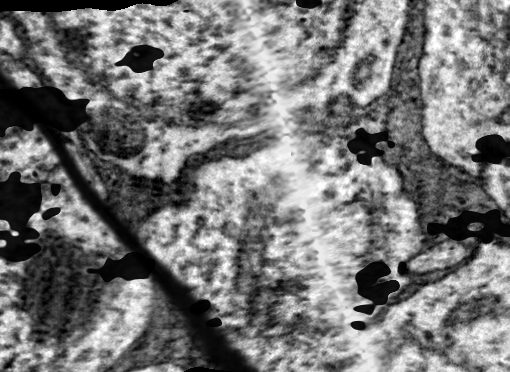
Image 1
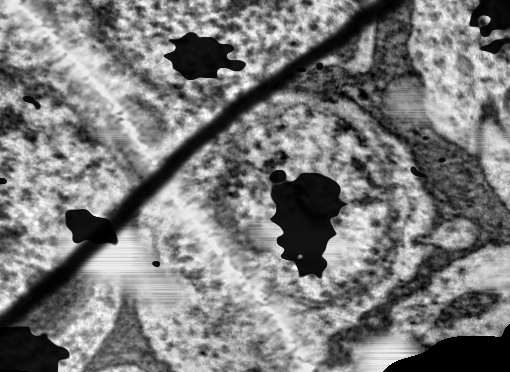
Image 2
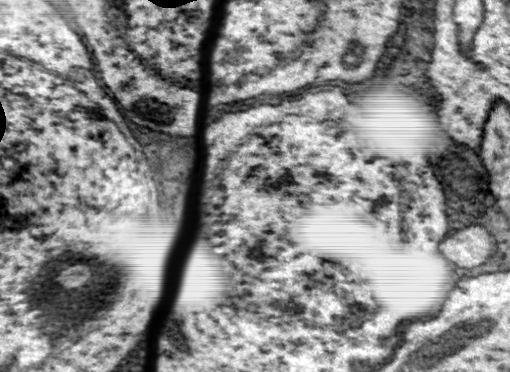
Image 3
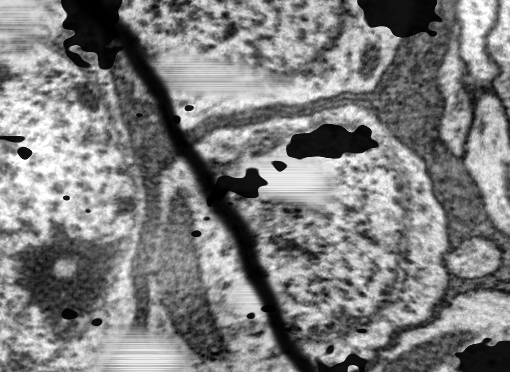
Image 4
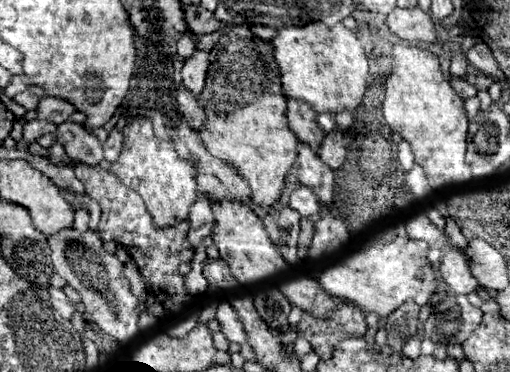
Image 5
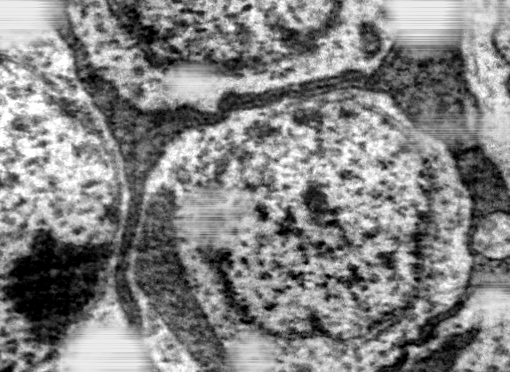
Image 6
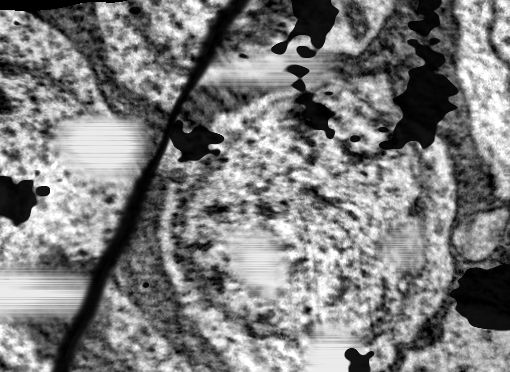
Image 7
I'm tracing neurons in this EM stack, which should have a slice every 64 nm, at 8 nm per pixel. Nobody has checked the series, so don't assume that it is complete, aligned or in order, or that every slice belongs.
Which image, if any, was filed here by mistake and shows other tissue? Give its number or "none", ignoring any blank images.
5

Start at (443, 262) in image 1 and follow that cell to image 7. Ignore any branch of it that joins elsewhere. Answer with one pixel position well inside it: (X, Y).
(476, 235)

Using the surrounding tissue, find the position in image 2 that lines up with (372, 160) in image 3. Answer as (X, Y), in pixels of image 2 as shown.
(369, 146)

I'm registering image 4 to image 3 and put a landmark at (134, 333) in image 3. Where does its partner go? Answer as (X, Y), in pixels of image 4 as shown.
(124, 326)

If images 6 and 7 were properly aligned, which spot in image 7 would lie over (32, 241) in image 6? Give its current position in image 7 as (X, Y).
(43, 257)

